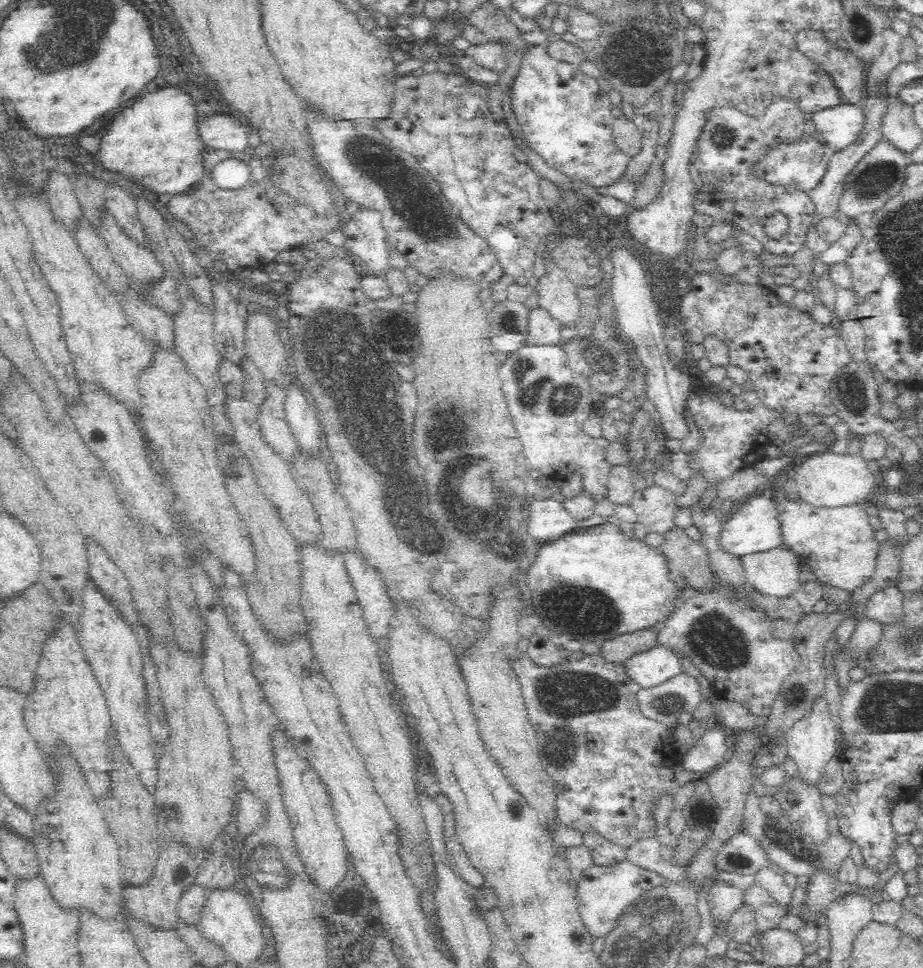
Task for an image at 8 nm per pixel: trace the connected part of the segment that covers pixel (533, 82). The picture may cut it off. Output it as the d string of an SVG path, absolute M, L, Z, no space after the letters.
M541 45L532 46L530 52L524 54L518 78L512 86L514 97L514 111L522 125L522 131L531 148L550 167L560 171L571 181L580 181L594 188L608 188L616 184L629 172L631 162L614 141L613 122L615 117L611 112L611 103L608 93L600 89L596 79L580 71L576 64L554 62L549 59Z

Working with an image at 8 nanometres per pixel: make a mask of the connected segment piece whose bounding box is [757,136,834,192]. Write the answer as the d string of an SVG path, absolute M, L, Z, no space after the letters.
M812 136L806 137L796 145L784 145L778 152L772 152L757 174L769 182L784 182L798 191L809 192L820 185L833 154L833 150Z

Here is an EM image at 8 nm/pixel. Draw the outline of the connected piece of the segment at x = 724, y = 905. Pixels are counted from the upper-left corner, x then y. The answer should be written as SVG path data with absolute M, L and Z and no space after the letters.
M719 881L708 894L709 904L712 907L714 920L729 920L745 903L744 891Z

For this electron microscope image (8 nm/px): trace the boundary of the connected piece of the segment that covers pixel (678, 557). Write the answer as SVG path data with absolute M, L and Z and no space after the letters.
M678 528L665 535L660 551L670 574L678 574L685 586L696 590L697 594L710 596L724 590L724 584L728 584L728 581L716 575L708 551L700 541L693 541Z

